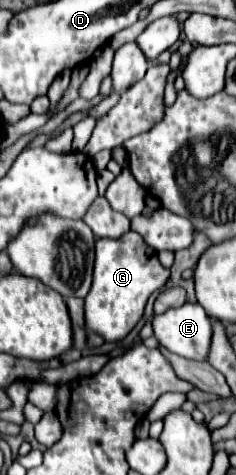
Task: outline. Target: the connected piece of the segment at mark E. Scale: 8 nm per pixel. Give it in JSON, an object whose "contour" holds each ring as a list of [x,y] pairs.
{"contour":[[[184,303],[182,307],[168,309],[162,315],[154,315],[154,337],[170,351],[186,359],[194,361],[206,361],[210,343],[212,343],[212,319],[208,317],[206,309],[200,303]]]}

